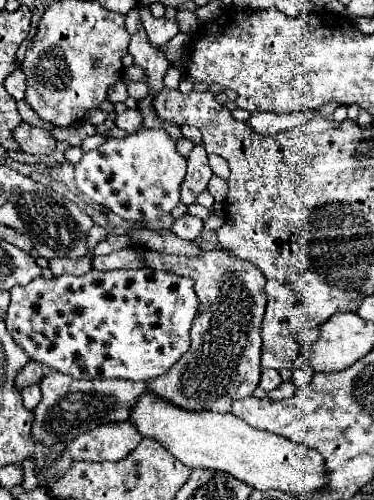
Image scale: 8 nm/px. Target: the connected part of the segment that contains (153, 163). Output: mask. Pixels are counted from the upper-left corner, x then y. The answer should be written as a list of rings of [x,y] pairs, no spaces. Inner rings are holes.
[[[140,129],[132,135],[126,135],[124,139],[110,137],[98,149],[88,151],[76,165],[76,185],[86,197],[96,201],[98,205],[104,205],[122,219],[138,223],[156,221],[168,215],[178,205],[180,185],[184,181],[184,175],[186,175],[186,159],[176,151],[176,143],[162,129]]]

